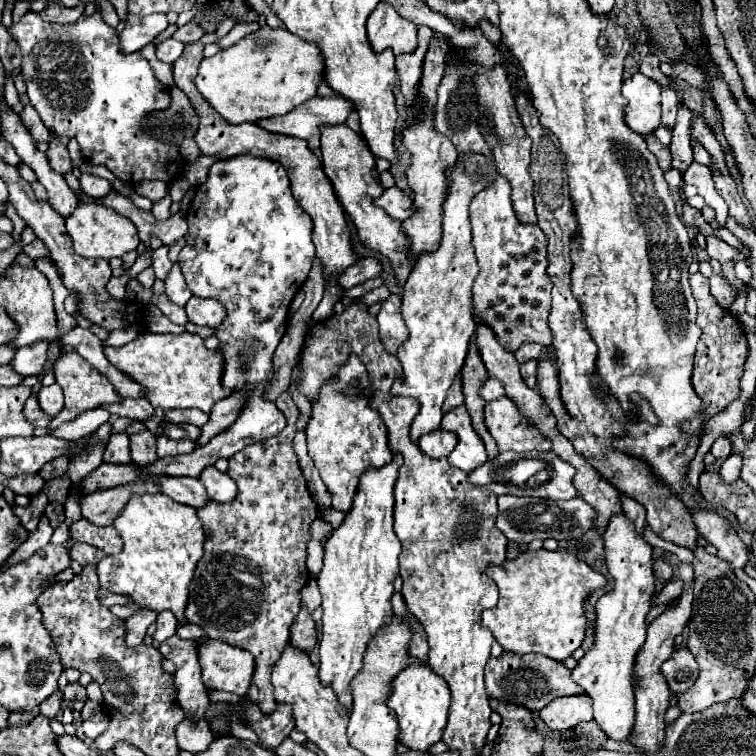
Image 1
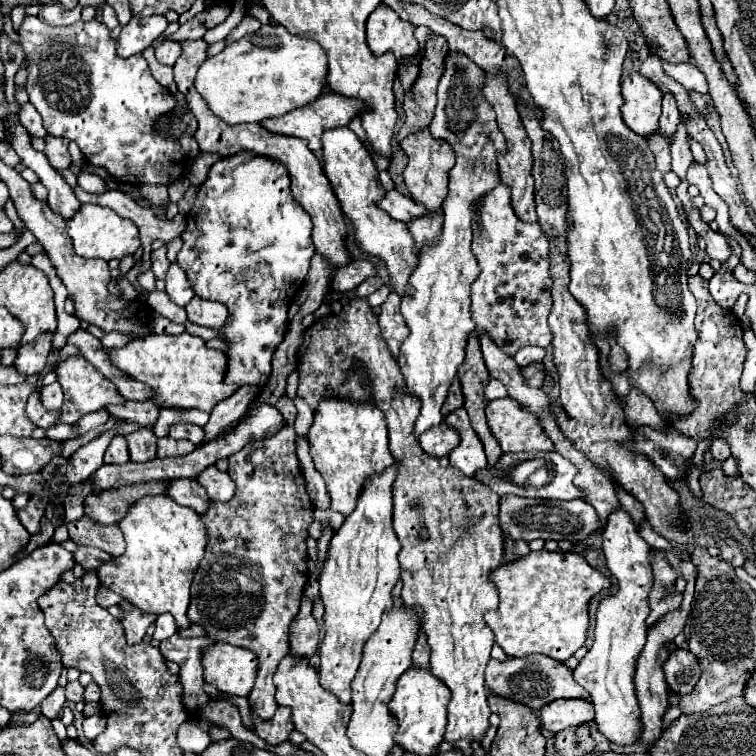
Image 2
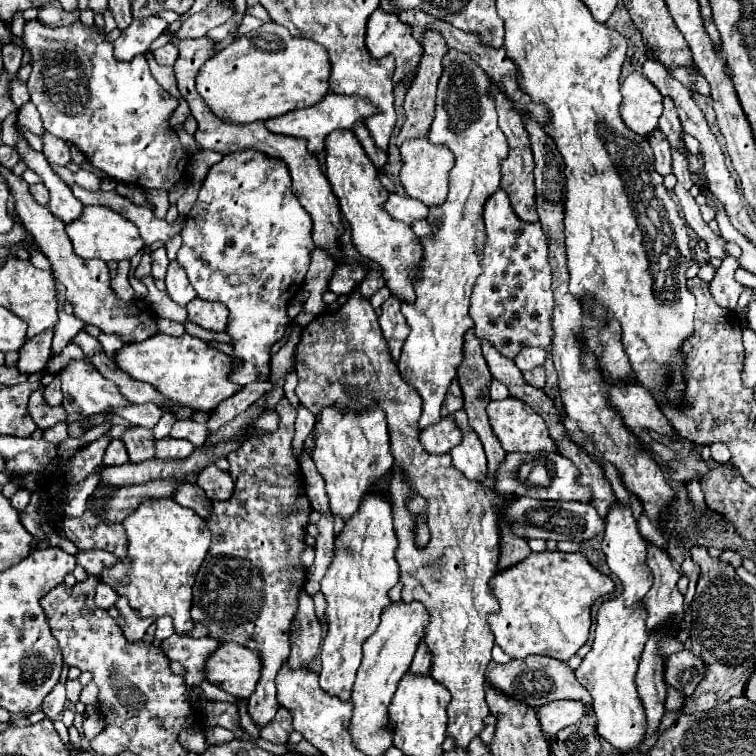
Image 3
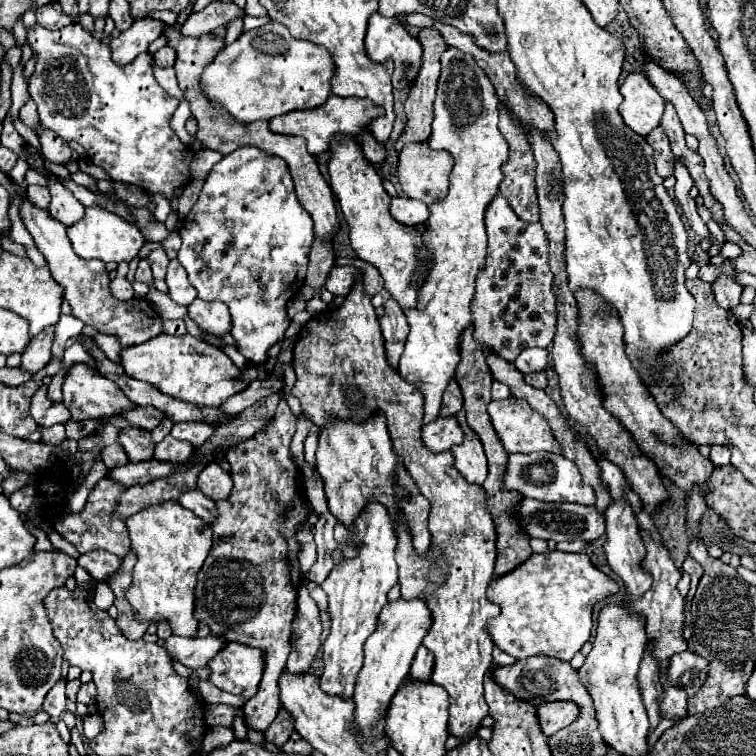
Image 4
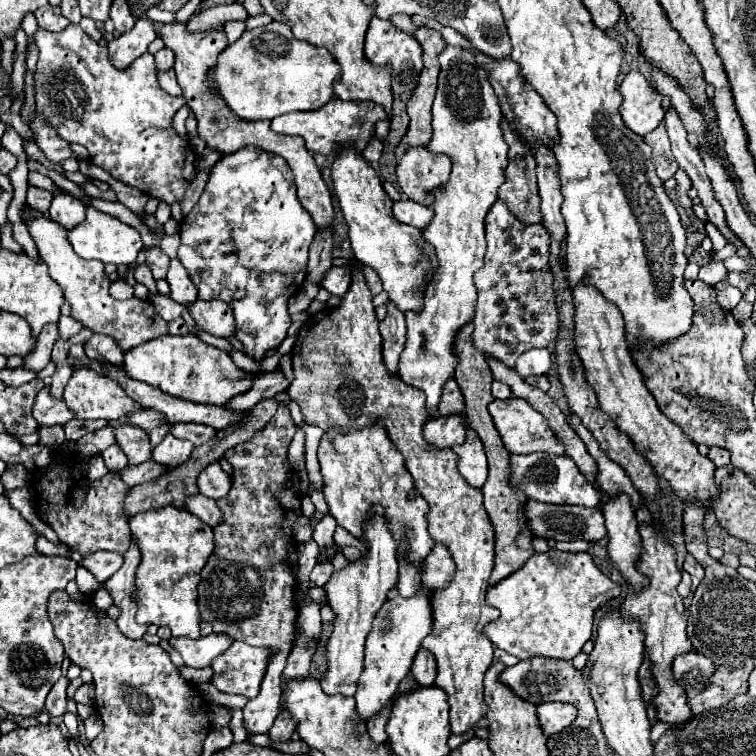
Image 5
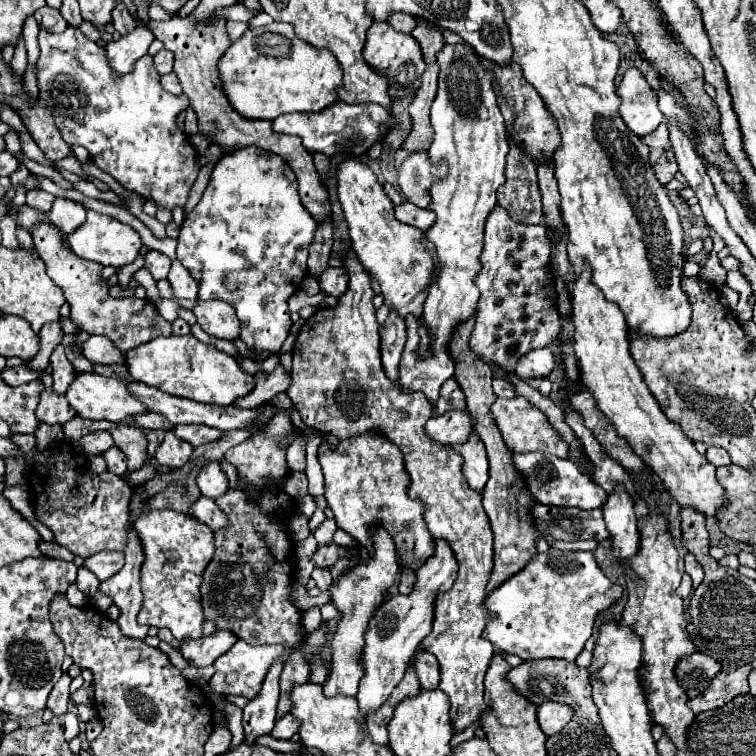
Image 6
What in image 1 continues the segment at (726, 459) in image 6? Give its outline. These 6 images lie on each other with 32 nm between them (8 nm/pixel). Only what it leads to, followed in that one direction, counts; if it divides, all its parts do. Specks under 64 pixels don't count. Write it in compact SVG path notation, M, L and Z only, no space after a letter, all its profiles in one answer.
M724 436L724 438L720 438L720 440L716 440L714 444L712 444L712 450L710 450L718 460L724 460L724 458L728 458L730 454L732 454L732 442L728 440L728 436Z

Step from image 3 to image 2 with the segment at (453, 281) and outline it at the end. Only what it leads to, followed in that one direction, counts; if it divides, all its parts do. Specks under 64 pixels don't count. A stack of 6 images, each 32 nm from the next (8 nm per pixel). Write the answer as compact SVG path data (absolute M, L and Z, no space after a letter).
M450 52L446 56L446 68L438 84L438 104L432 118L432 136L452 144L456 152L456 166L450 170L450 192L442 204L442 234L436 246L424 246L420 262L410 276L412 294L402 296L402 316L410 328L410 336L402 342L398 364L406 378L402 392L420 398L422 410L416 418L414 436L418 438L428 428L442 422L442 404L448 388L464 360L468 336L476 330L470 318L470 286L476 280L480 268L472 254L472 204L498 184L496 152L504 150L504 136L496 128L494 110L480 94L482 68L478 68L468 56Z

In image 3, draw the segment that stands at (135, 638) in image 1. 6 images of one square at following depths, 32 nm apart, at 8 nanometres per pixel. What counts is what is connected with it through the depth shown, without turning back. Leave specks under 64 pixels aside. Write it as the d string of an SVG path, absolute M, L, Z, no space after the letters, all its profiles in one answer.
M120 598L116 602L116 608L120 610L120 618L118 618L118 624L122 626L124 630L124 636L128 642L140 642L142 636L146 634L146 628L154 622L152 618L140 618L140 612L134 612L134 608L130 608L128 600L126 598Z

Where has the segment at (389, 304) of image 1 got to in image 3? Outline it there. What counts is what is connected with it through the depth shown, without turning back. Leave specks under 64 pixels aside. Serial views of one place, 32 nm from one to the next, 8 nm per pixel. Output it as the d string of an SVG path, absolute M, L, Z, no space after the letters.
M390 296L384 304L382 304L382 314L380 314L380 328L382 328L382 336L388 342L392 360L396 362L402 350L402 344L410 332L406 318L400 312L400 300L396 296Z

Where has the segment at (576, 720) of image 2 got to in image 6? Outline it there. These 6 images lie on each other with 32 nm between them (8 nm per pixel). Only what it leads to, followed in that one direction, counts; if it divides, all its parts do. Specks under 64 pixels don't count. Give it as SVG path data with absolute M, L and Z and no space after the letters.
M544 702L538 706L538 724L546 736L560 732L572 720L572 708L560 702Z

